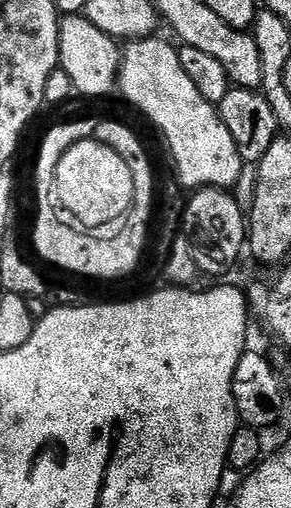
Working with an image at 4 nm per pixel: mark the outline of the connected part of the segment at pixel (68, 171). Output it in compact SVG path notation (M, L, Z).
M88 139L69 147L57 163L53 193L63 204L62 212L67 212L76 226L87 231L103 231L106 225L118 226L127 220L135 198L133 171L129 171L129 163L111 145Z

